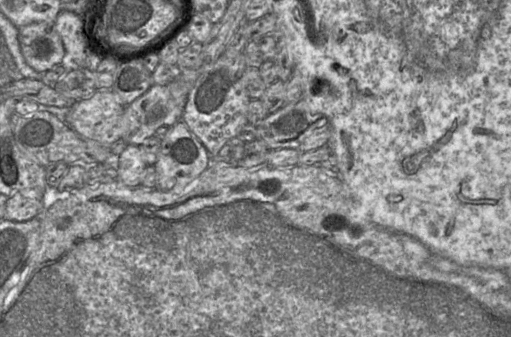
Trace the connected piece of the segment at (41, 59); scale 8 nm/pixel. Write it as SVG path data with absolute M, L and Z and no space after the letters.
M32 22L18 28L18 39L26 63L43 74L59 65L65 55L54 22Z

